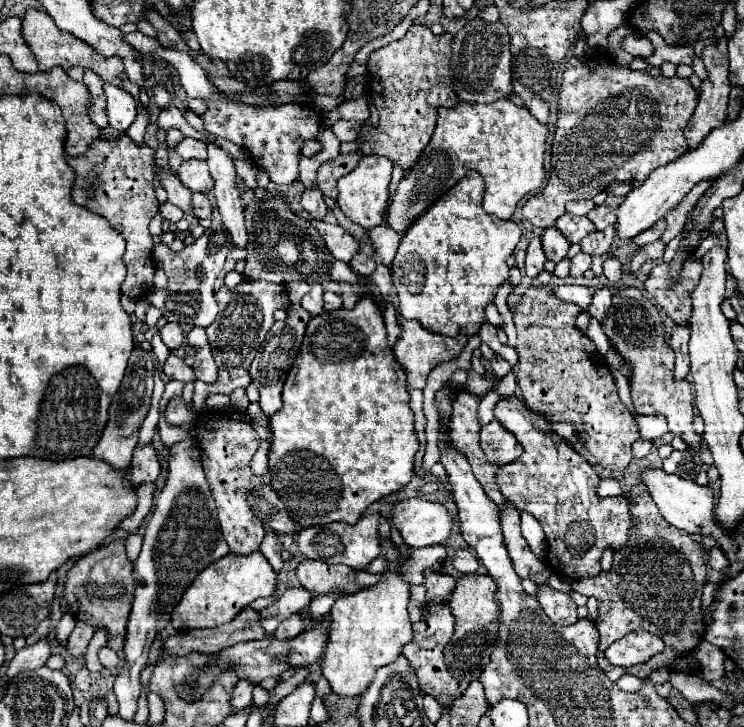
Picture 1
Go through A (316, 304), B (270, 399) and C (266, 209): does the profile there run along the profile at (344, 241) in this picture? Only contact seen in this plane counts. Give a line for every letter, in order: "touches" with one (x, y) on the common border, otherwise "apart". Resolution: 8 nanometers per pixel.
A: apart
B: apart
C: touches (326, 245)

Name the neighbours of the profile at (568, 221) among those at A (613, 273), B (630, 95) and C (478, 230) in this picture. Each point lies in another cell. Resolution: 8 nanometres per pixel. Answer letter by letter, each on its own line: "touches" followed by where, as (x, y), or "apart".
A: apart
B: touches (558, 218)
C: apart

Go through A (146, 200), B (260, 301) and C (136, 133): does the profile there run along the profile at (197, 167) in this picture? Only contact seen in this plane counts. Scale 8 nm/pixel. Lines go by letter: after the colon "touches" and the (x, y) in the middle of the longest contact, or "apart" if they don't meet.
A: apart
B: apart
C: apart

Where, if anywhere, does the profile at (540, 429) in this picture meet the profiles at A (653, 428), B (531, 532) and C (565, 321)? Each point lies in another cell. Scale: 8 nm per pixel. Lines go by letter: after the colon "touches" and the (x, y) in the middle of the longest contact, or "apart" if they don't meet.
A: apart
B: touches (541, 529)
C: touches (537, 411)

